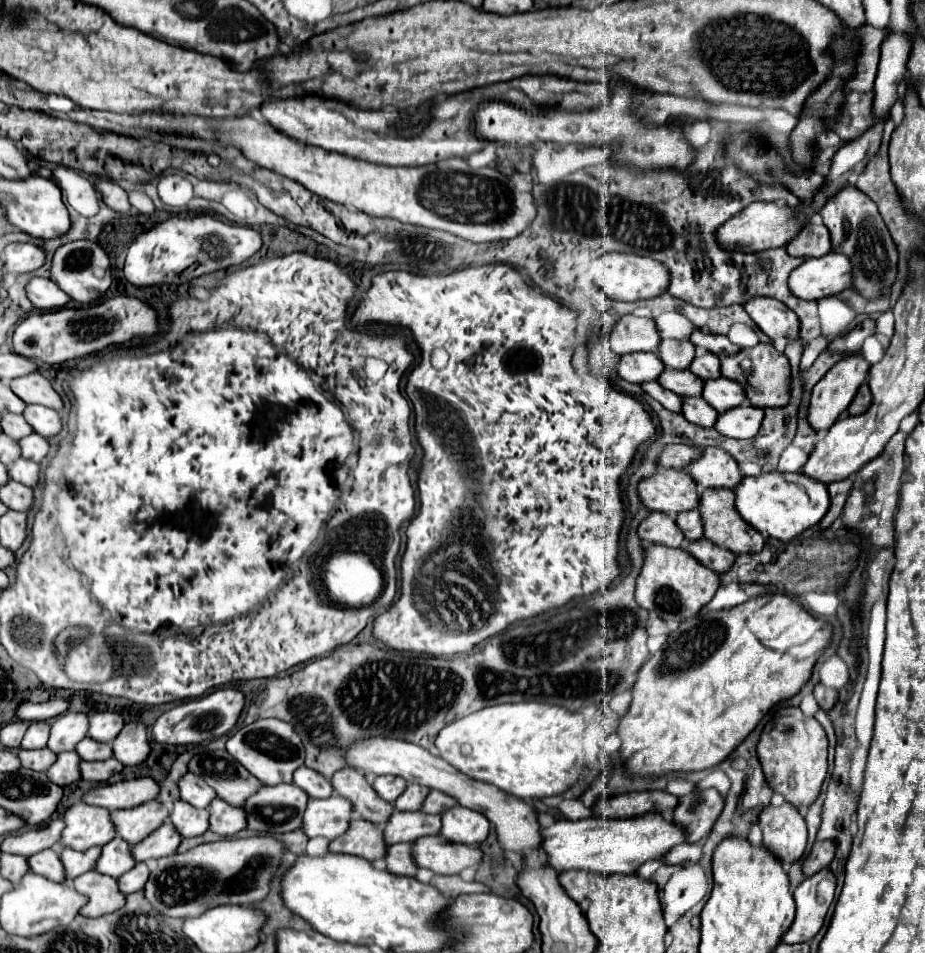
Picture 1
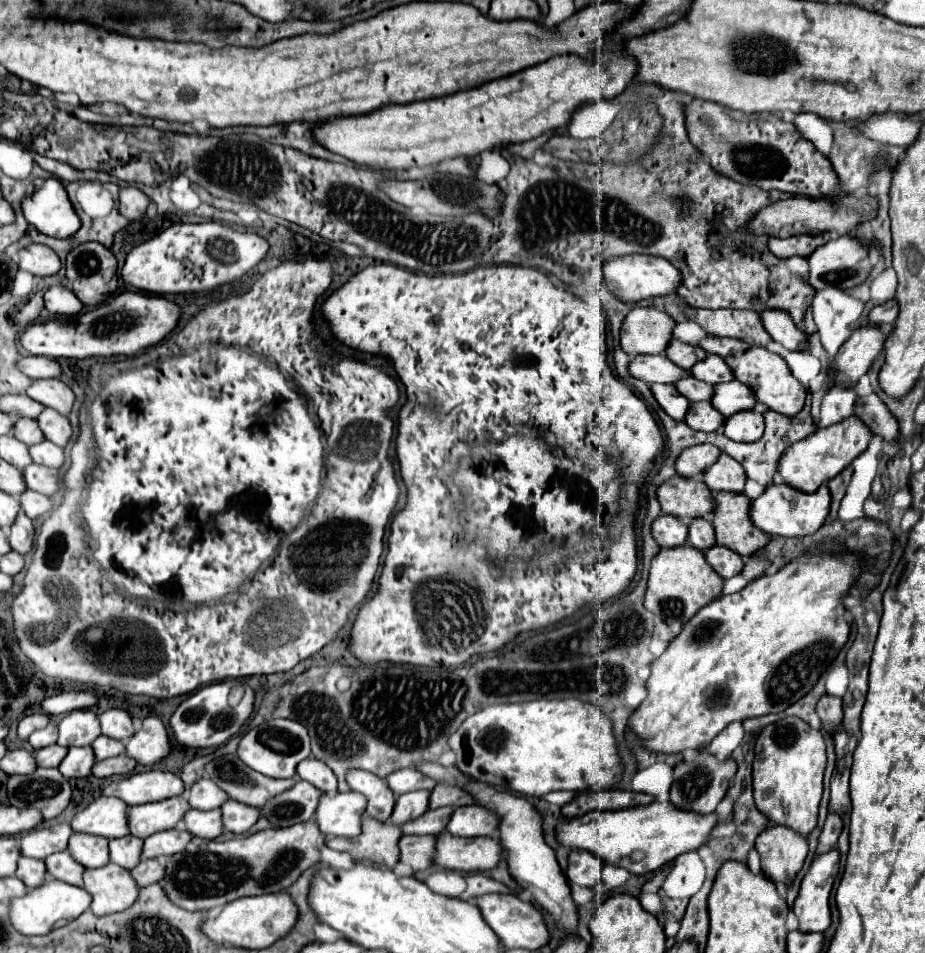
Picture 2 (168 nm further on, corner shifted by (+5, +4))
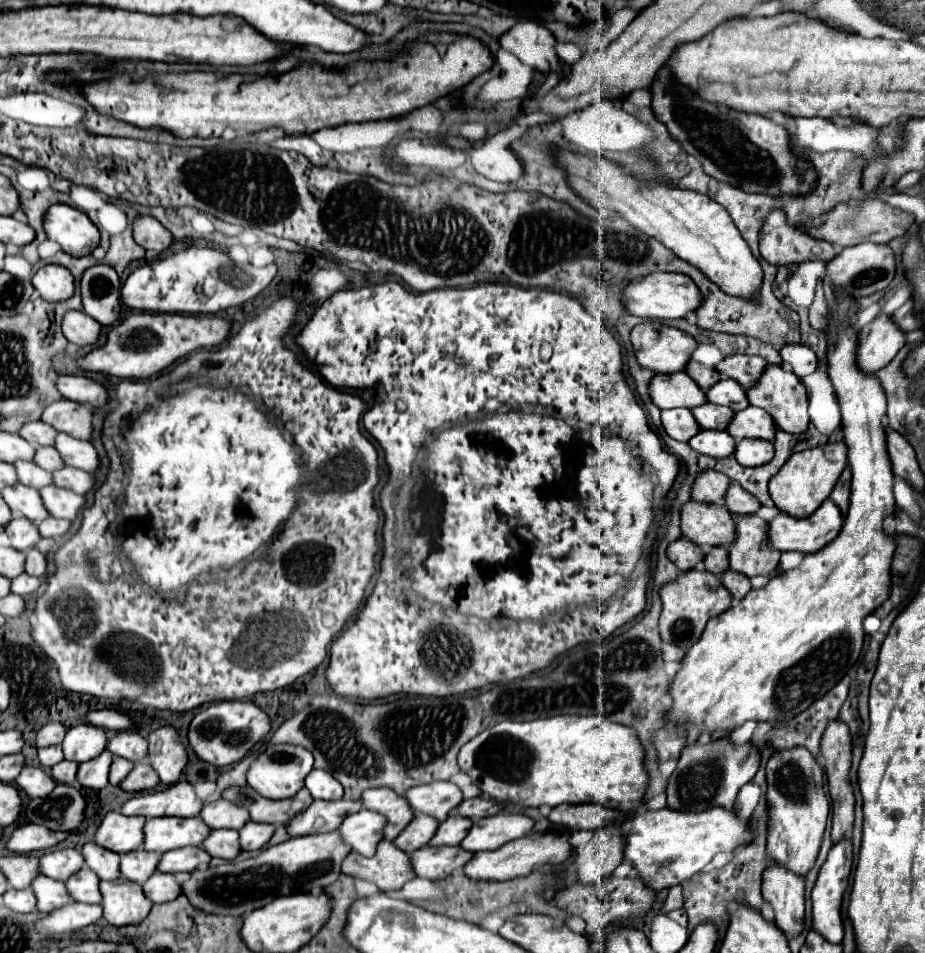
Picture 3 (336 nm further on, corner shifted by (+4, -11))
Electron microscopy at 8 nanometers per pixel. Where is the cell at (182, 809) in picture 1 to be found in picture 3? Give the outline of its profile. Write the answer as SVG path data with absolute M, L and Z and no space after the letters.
M216 829L210 833L210 837L202 843L202 847L212 855L226 861L234 861L240 855L240 843L238 843L238 831L232 829Z

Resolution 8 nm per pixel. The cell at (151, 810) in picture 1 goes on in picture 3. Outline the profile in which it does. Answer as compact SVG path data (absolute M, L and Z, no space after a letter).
M156 817L148 819L144 825L144 849L164 853L170 849L180 849L188 845L202 845L210 827L200 817L180 819L180 817Z

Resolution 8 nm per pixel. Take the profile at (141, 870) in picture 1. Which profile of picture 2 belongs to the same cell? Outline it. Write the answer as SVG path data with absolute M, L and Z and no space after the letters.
M141 860L133 870L131 870L131 876L135 880L135 884L139 888L143 886L149 886L149 884L155 884L163 878L163 866L157 862L157 860Z

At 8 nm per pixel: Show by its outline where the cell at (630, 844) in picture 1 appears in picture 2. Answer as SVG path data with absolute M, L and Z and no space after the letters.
M651 802L647 806L617 810L617 812L589 812L579 818L565 820L557 826L557 842L569 850L587 850L605 864L619 866L631 874L647 874L681 852L697 850L705 844L715 826L715 814L699 816L675 808L671 802Z

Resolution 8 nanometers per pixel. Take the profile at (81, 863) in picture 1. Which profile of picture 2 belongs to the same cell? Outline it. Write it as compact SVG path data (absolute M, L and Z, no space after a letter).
M71 834L69 838L69 854L85 868L99 868L109 862L107 838L91 836L91 834Z

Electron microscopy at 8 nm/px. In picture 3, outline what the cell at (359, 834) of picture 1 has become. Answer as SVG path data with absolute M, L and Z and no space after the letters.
M382 841L378 845L378 851L376 851L374 857L362 857L358 853L350 853L342 863L342 873L350 875L350 877L364 879L364 881L370 881L380 891L398 891L398 889L404 887L404 883L408 883L416 877L414 869L410 867L410 855L402 853L392 841Z

